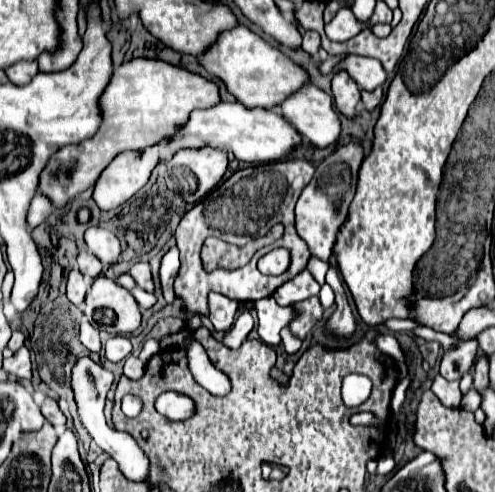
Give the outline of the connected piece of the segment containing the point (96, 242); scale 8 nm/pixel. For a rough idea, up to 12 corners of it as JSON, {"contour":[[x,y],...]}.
{"contour":[[91,226],[85,242],[101,262],[117,262],[121,254],[113,232]]}

